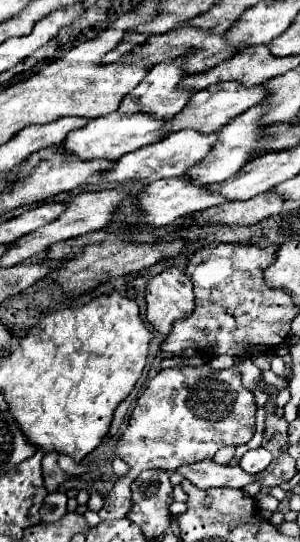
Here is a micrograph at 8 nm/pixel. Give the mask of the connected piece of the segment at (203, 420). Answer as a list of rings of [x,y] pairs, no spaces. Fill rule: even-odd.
[[[208,363],[200,367],[174,367],[160,371],[140,395],[128,429],[122,433],[116,457],[130,469],[116,481],[104,507],[98,511],[100,519],[122,519],[130,511],[130,485],[146,469],[176,471],[182,465],[212,459],[224,445],[244,445],[252,439],[256,425],[254,395],[244,389],[240,371],[236,367],[214,371]]]

